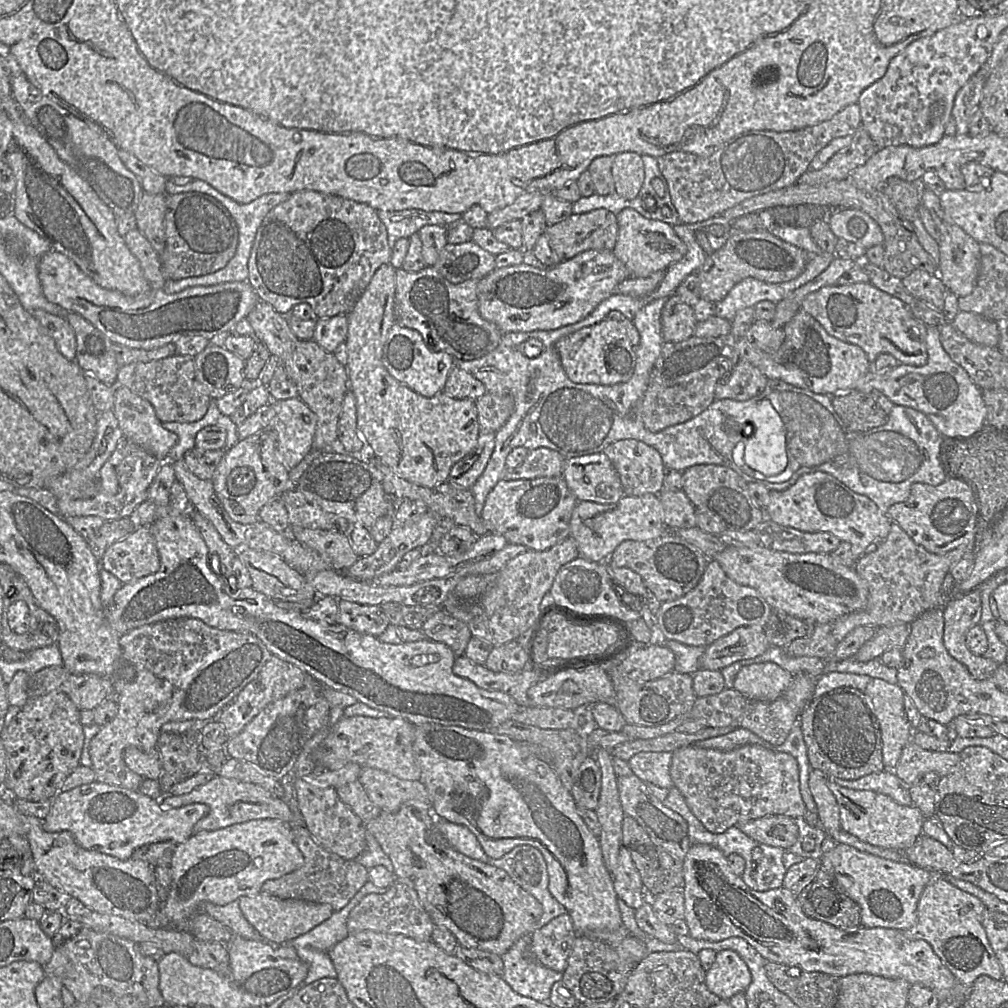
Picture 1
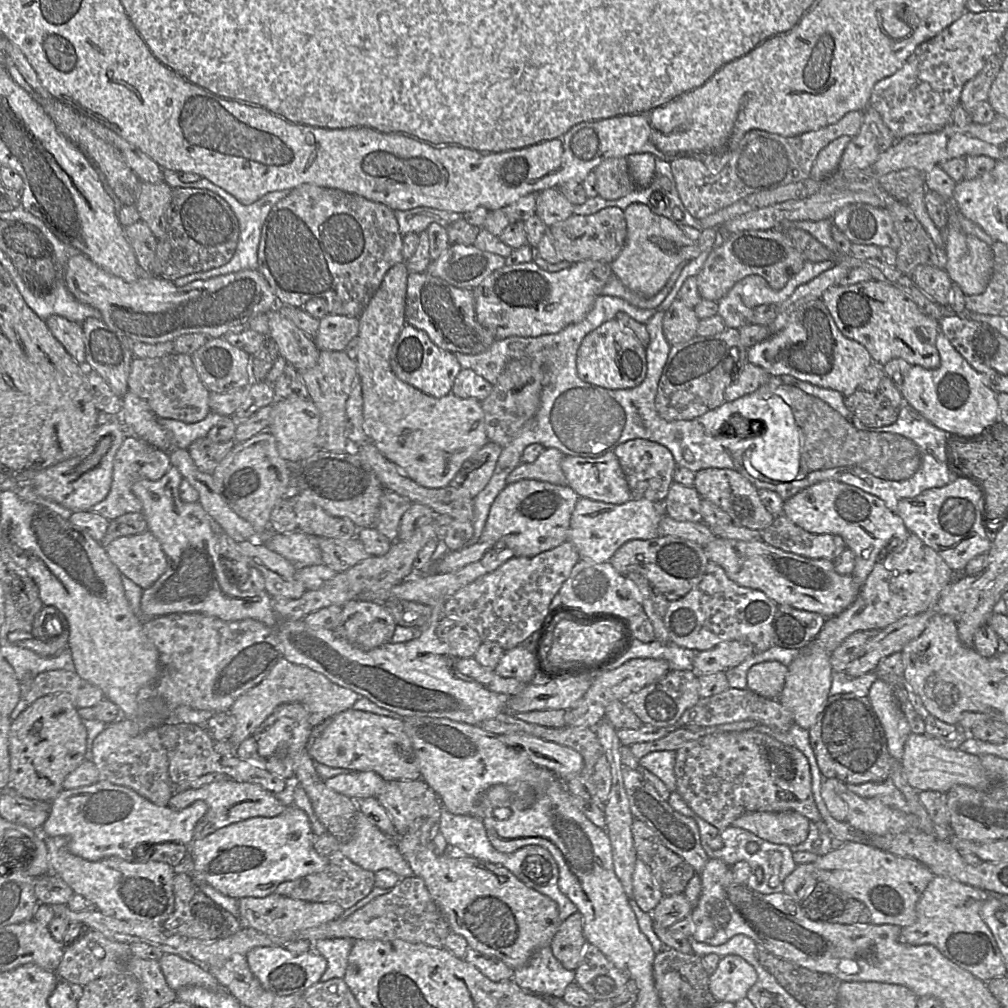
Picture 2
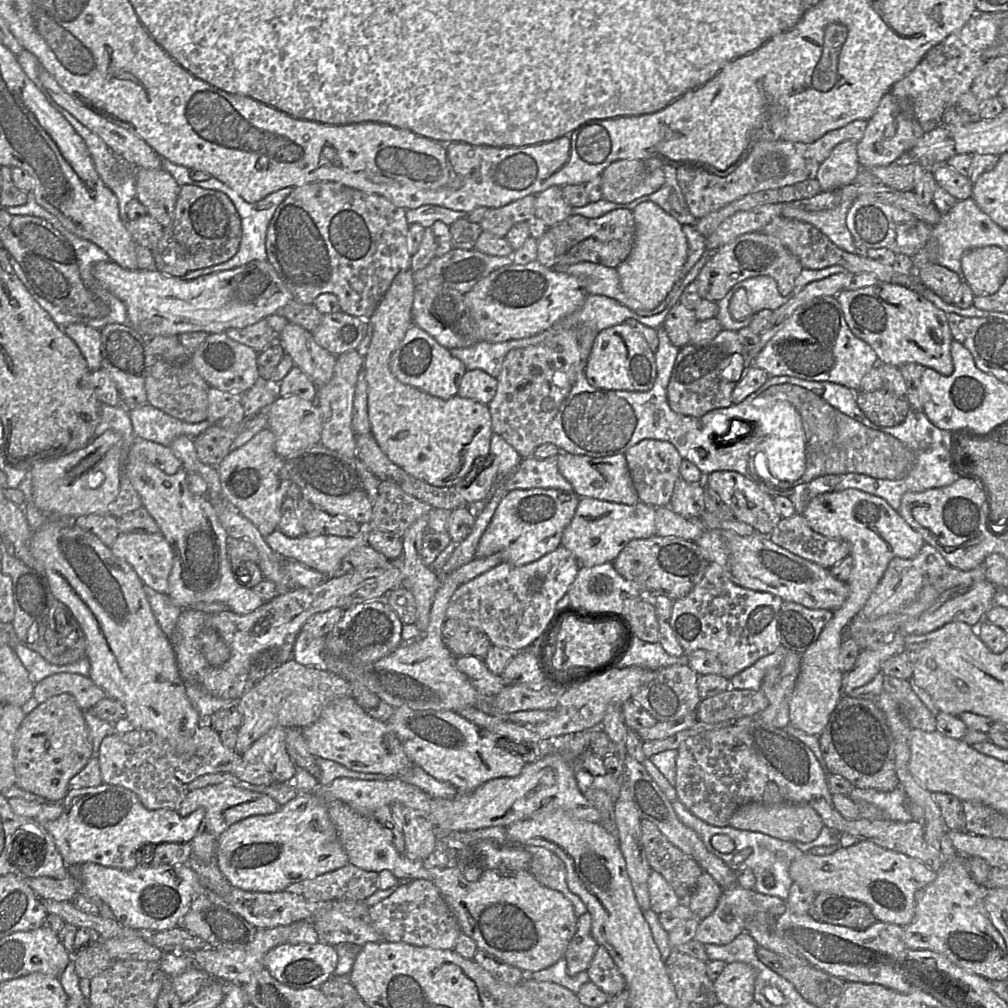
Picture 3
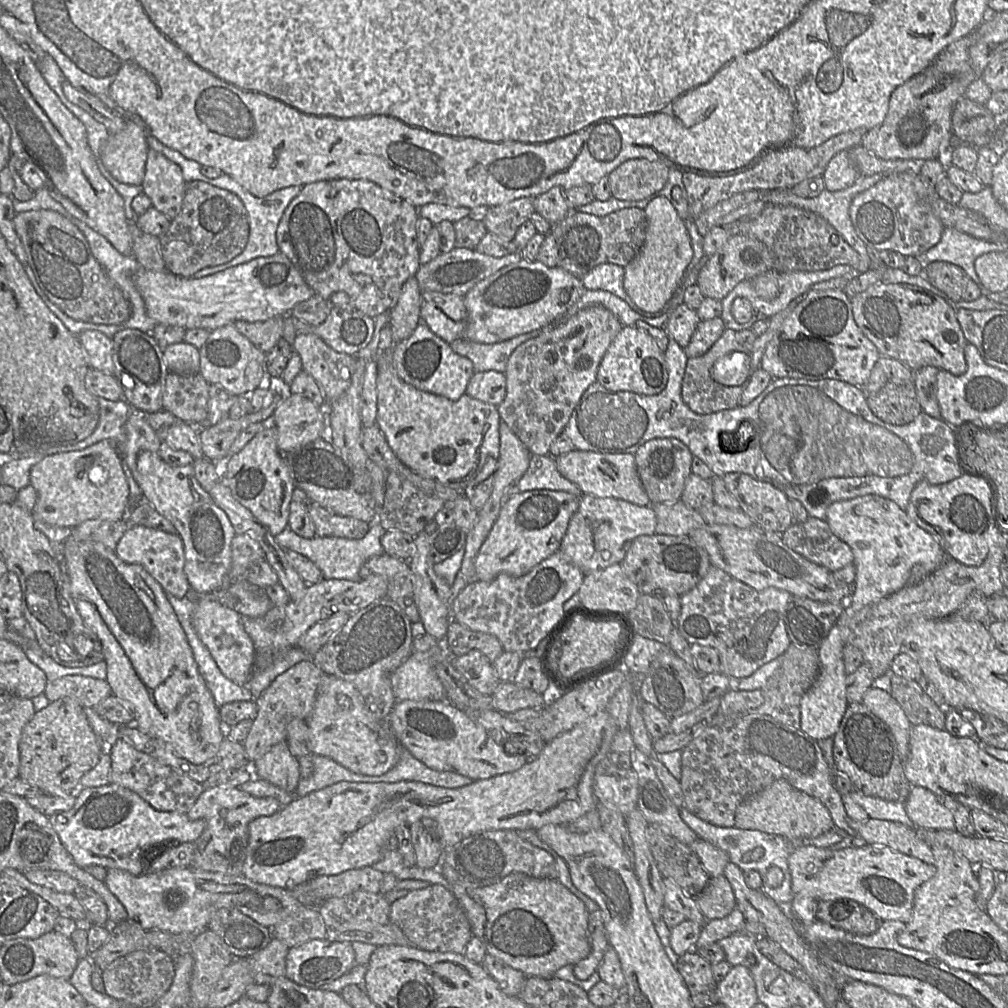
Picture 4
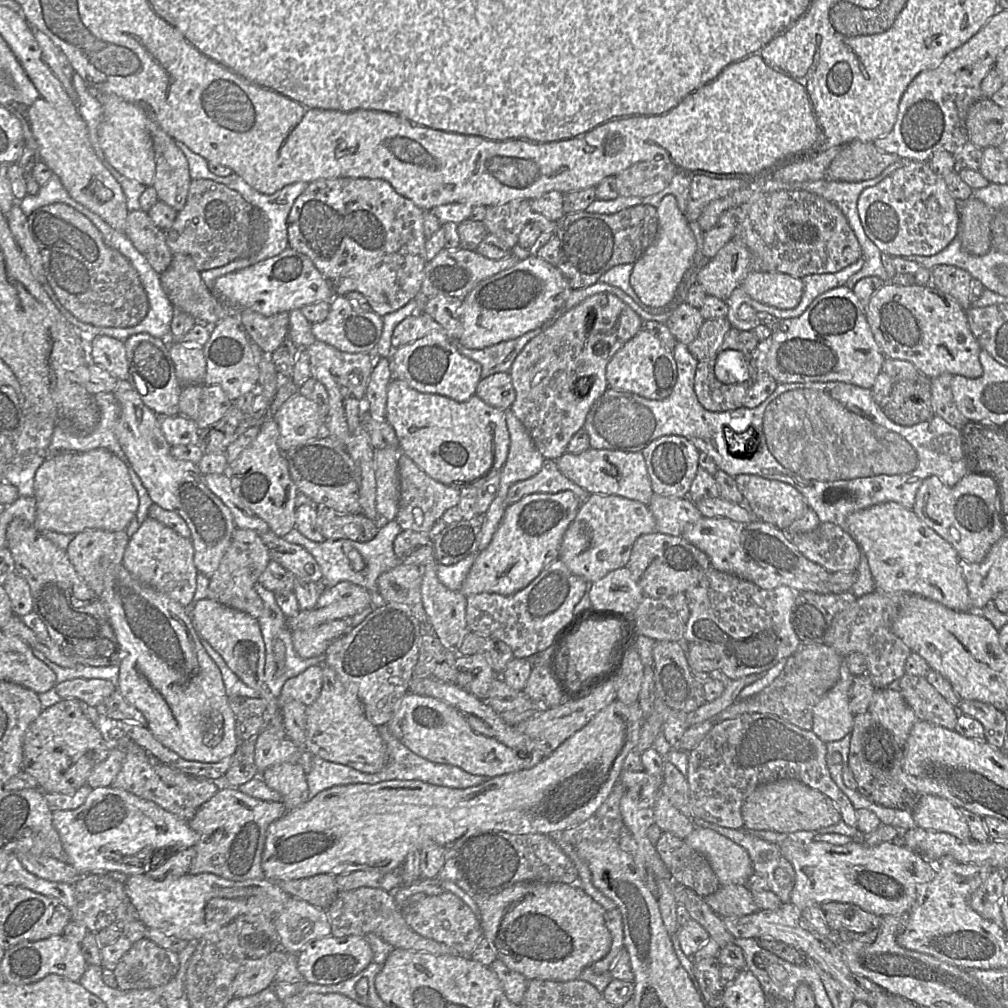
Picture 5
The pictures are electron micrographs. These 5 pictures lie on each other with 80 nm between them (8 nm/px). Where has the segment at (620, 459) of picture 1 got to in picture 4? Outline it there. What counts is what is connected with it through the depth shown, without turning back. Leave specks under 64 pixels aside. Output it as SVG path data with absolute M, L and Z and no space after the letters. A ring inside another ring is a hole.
M656 438L645 442L634 453L637 472L651 505L674 503L681 498L686 479L692 474L694 456L689 448L675 438Z

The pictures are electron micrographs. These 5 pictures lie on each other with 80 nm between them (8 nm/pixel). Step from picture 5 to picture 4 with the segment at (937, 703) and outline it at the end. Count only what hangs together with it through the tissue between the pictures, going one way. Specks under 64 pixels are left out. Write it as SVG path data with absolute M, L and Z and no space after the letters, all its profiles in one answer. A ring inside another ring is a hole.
M891 674L890 694L904 710L912 726L926 724L936 729L945 728L946 709L937 705L916 680Z

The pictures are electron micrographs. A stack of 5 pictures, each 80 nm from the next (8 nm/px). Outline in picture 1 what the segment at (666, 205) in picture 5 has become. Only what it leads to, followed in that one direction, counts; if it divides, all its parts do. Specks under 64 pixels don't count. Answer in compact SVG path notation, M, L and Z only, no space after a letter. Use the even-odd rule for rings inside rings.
M625 208L617 214L618 236L614 255L624 265L628 276L645 278L656 272L665 272L673 263L681 260L687 252L685 243L676 235L668 223L648 219L632 208Z

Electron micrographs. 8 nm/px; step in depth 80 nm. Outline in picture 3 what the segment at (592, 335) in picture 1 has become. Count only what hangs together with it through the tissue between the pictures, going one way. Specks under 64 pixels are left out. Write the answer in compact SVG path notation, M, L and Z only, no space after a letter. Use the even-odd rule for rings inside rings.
M626 324L601 330L595 337L584 367L586 380L594 387L617 391L650 390L657 378L655 352L645 338Z

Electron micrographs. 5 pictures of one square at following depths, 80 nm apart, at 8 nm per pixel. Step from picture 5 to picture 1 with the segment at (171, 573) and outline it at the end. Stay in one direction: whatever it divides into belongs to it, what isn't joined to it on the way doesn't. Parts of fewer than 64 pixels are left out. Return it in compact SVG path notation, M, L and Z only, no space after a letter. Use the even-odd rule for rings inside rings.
M141 526L113 543L100 559L101 568L123 584L156 573L161 566L150 526Z

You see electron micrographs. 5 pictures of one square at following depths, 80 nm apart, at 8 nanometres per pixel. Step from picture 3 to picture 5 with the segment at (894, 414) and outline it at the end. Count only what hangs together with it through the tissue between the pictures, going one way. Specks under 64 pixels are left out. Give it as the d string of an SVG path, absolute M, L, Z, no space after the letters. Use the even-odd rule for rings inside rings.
M918 373L910 380L894 383L890 395L878 405L891 421L901 426L913 426L927 421L935 416L931 398L931 379Z

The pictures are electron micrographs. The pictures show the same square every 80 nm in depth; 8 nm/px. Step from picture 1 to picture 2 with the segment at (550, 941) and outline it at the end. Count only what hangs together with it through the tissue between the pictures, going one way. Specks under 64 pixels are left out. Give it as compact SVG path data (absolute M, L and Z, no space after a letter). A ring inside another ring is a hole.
M576 912L561 922L548 947L564 968L575 970L582 960L586 943L583 916Z

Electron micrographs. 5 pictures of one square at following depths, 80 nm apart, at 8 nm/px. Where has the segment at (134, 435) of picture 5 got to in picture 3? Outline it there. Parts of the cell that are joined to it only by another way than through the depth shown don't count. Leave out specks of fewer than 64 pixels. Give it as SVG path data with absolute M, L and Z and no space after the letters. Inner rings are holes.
M135 443L128 453L126 473L140 496L142 507L153 517L159 526L159 532L173 548L173 566L166 592L173 604L190 608L223 603L229 611L244 615L265 603L252 588L247 588L236 580L227 551L230 537L221 524L212 501L205 495L195 495L189 490L188 473L184 468L173 474L164 473L147 461Z

